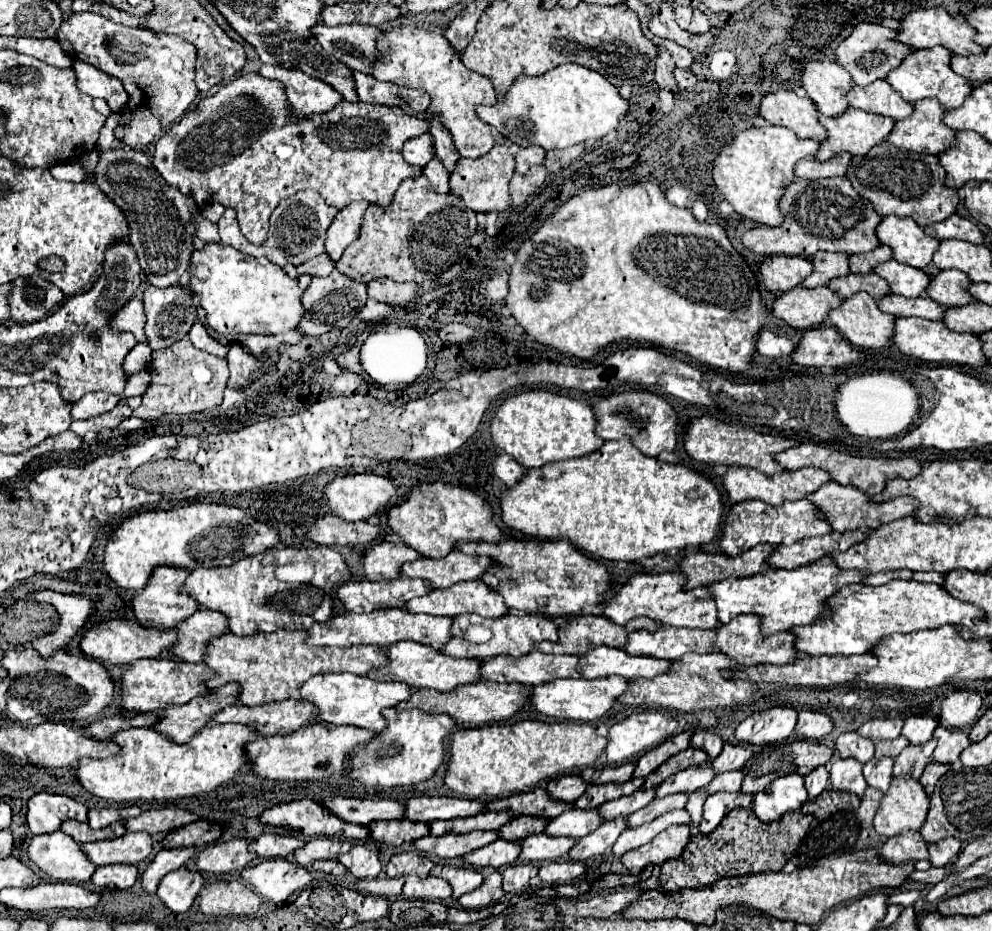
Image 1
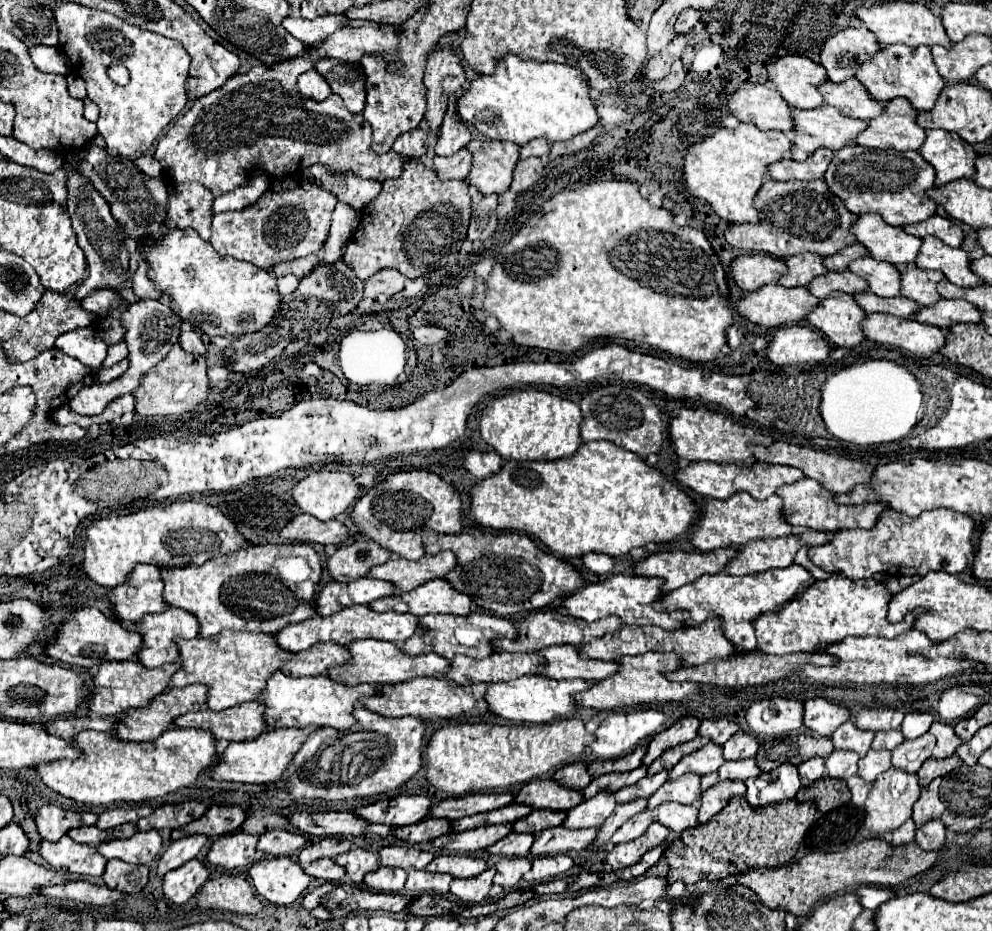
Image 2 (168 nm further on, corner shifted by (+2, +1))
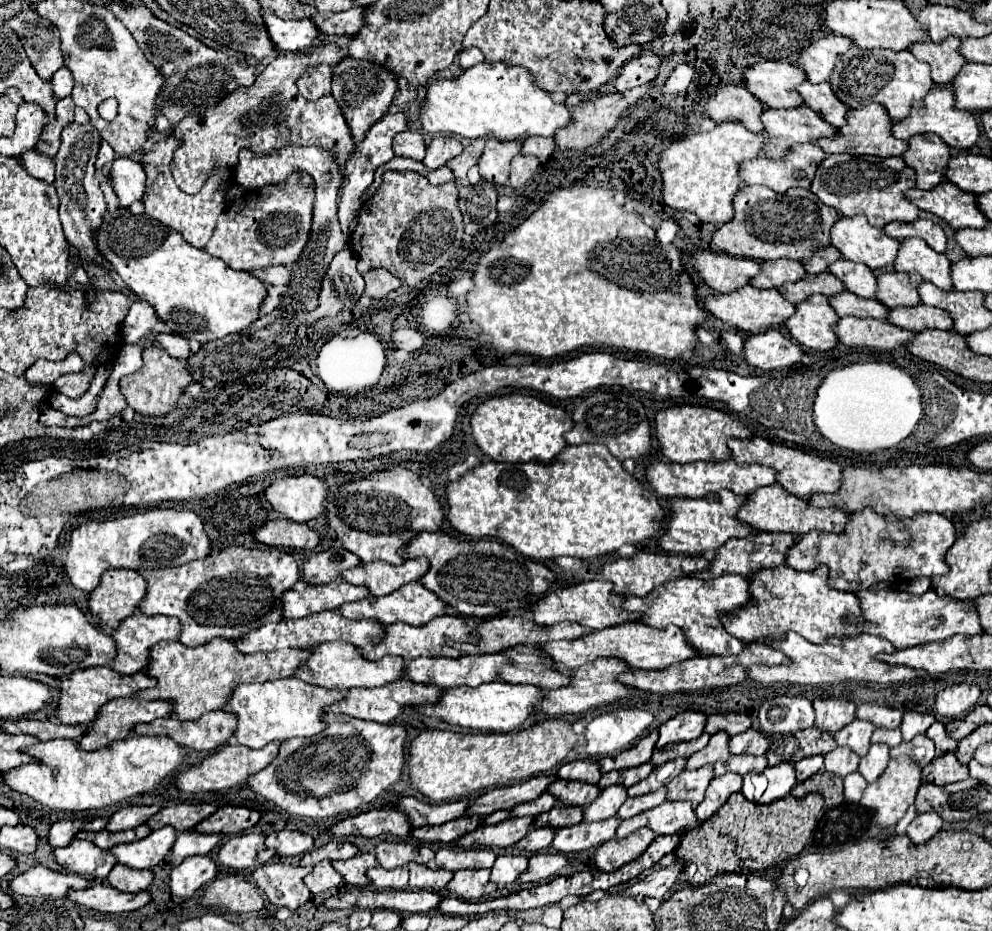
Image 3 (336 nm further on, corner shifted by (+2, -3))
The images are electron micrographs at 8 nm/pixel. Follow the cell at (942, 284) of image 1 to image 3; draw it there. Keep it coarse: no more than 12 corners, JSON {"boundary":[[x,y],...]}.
{"boundary":[[880,272],[876,300],[888,308],[916,306],[918,274]]}

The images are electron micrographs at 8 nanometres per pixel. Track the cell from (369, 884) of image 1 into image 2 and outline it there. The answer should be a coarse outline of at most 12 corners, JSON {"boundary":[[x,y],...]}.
{"boundary":[[384,868],[366,874],[374,892],[402,892],[406,870]]}

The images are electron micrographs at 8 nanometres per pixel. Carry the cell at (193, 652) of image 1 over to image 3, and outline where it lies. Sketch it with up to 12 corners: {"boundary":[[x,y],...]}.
{"boundary":[[134,612],[112,632],[112,670],[134,674],[148,666],[150,648],[176,640],[178,618]]}

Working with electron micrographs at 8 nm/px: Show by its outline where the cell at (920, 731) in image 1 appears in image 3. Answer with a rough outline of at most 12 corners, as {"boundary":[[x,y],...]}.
{"boundary":[[904,712],[900,724],[904,742],[924,734],[932,724],[932,714]]}

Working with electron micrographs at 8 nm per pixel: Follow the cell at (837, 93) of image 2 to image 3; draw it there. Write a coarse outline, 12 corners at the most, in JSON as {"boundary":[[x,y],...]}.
{"boundary":[[802,82],[796,92],[830,126],[846,124],[848,108],[828,82]]}

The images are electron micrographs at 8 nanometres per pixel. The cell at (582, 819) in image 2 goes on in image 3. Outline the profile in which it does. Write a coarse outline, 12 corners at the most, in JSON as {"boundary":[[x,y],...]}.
{"boundary":[[608,786],[584,808],[584,822],[614,816],[628,796],[624,786]]}

